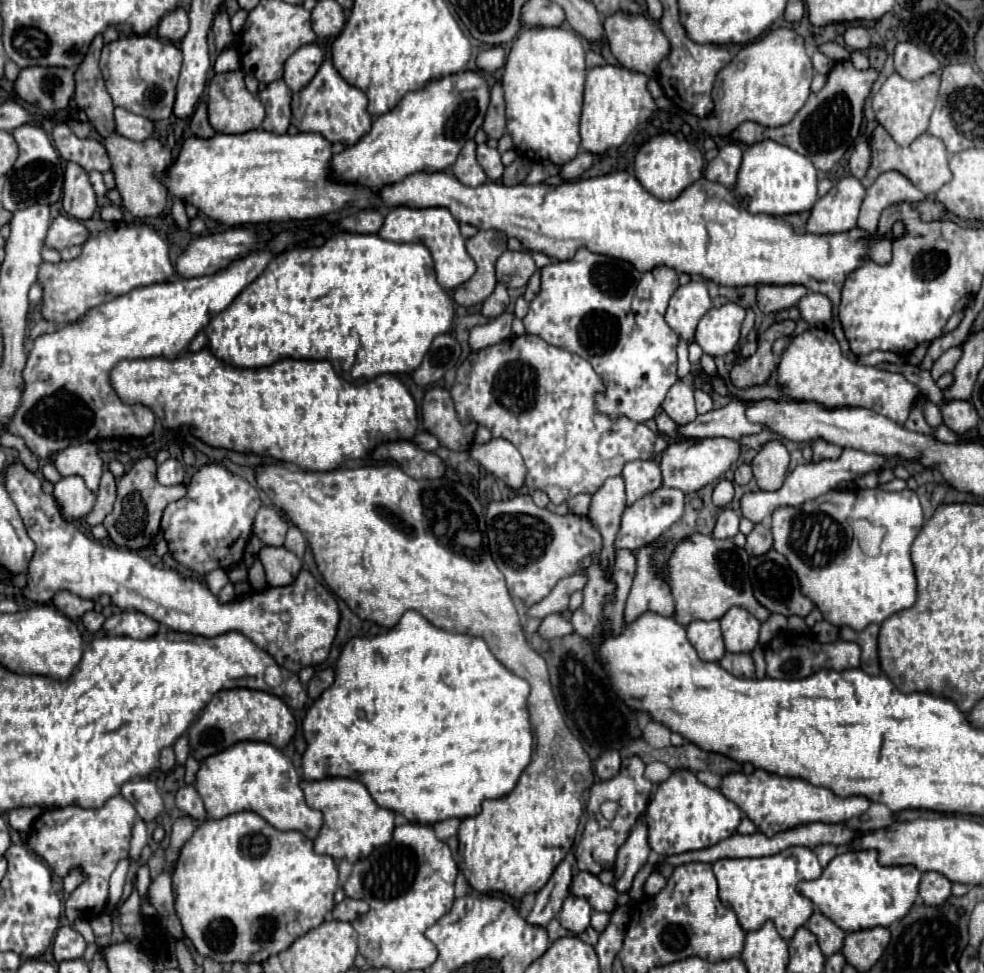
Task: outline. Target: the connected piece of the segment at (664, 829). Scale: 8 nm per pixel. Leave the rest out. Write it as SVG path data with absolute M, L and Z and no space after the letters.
M677 769L665 783L657 787L657 793L645 811L649 847L661 855L677 855L711 847L733 835L739 823L741 809L723 797L717 789L703 785L691 771L685 769Z

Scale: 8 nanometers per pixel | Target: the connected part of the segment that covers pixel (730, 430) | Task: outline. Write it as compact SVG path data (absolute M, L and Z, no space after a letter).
M733 399L729 405L697 415L697 419L683 427L683 435L703 439L703 437L729 437L739 439L743 435L755 435L765 429L763 423L751 423L745 417L747 403Z

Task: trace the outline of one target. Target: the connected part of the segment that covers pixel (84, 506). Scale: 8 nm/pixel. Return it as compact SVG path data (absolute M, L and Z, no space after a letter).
M63 477L55 483L53 499L65 519L85 517L95 503L95 495L85 487L81 477Z

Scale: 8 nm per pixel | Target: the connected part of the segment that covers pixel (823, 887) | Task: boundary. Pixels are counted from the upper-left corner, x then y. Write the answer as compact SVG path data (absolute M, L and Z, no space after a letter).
M845 851L839 853L815 881L801 881L797 889L813 901L813 905L843 931L861 931L873 927L889 927L903 919L917 899L921 873L913 865L883 867L877 863L877 851Z

